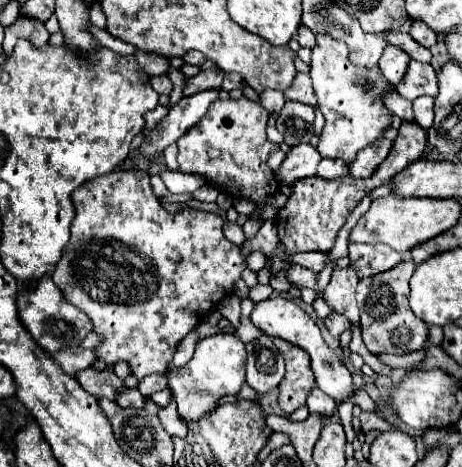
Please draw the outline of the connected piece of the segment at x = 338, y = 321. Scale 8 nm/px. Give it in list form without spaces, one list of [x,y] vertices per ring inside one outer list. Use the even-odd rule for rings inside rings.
[[[329,314],[329,316],[323,318],[321,322],[323,322],[323,326],[329,330],[329,334],[335,336],[335,338],[339,338],[339,334],[351,326],[349,320],[347,320],[345,316],[341,316],[341,314]]]

